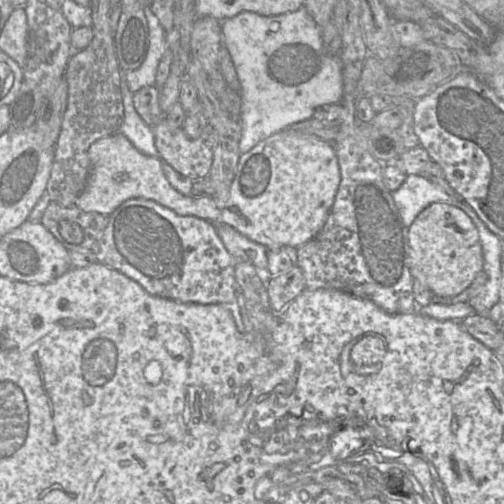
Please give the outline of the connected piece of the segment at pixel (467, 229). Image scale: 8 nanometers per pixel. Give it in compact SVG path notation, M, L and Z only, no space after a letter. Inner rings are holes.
M444 202L429 205L418 214L408 228L409 267L413 279L419 279L437 296L456 296L466 290L483 270L483 253L478 230L471 218L460 208Z

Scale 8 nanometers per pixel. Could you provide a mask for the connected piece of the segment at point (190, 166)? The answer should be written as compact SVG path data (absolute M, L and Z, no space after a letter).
M165 115L152 127L155 145L162 158L176 171L191 179L203 178L209 175L214 151L218 142L218 133L208 124L197 139L189 138L183 127L174 126L166 120Z

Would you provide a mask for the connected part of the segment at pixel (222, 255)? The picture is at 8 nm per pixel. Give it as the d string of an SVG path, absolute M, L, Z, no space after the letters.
M131 198L109 215L108 225L93 251L97 261L139 283L150 295L182 303L232 305L235 303L235 259L211 222L179 215L153 200Z

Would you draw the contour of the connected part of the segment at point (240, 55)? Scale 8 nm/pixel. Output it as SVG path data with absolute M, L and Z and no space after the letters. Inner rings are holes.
M304 5L296 11L272 16L244 11L219 21L221 21L224 44L230 53L241 86L240 156L269 136L312 118L318 106L331 105L342 100L341 58L326 52L322 40L322 29Z

